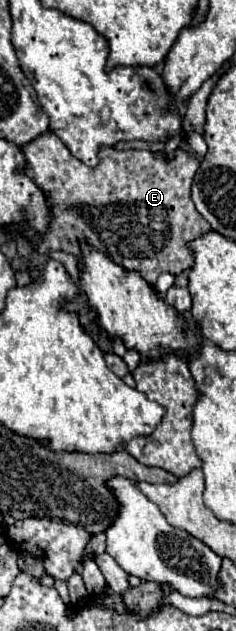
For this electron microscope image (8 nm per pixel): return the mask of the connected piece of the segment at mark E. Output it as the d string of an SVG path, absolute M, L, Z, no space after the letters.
M44 133L32 143L22 147L24 157L26 157L26 173L34 177L36 185L46 189L50 195L52 211L54 211L54 221L44 235L44 239L36 245L40 253L50 253L50 251L66 251L72 255L78 255L78 239L86 237L96 249L106 253L112 261L126 269L140 271L146 281L152 285L156 283L158 275L168 271L172 275L178 275L194 265L194 255L192 249L188 247L190 241L206 235L210 231L210 223L196 211L190 189L192 181L198 169L196 157L186 151L178 149L172 161L164 161L158 153L152 151L138 151L138 149L102 149L100 153L100 165L98 169L90 169L82 165L68 149L66 145L54 135L54 133Z

